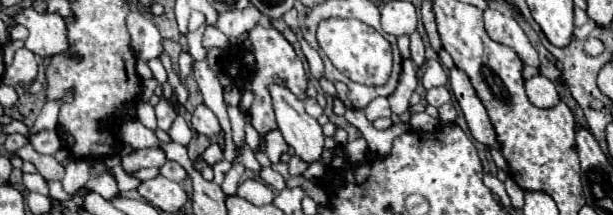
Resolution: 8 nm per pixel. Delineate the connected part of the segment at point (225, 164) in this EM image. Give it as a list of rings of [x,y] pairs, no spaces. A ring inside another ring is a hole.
[[[221,159],[221,161],[213,165],[213,181],[217,183],[217,185],[221,185],[221,183],[223,183],[223,179],[225,179],[225,173],[227,173],[227,171],[231,169],[231,166],[232,163],[229,161],[225,161],[225,159]]]

